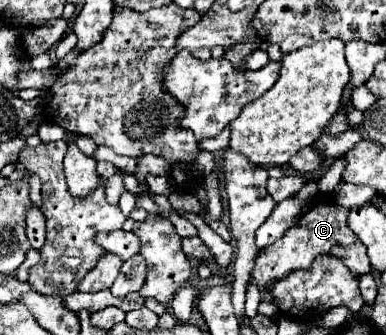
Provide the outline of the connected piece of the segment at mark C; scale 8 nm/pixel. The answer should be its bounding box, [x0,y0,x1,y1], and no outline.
[252,193,370,289]

